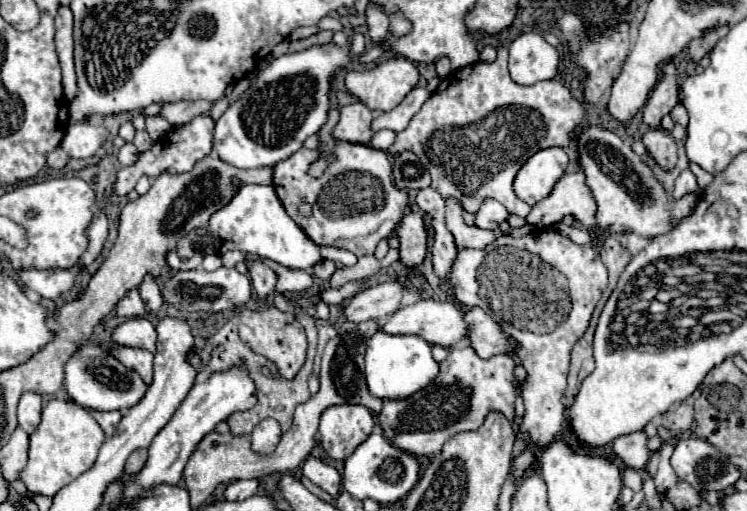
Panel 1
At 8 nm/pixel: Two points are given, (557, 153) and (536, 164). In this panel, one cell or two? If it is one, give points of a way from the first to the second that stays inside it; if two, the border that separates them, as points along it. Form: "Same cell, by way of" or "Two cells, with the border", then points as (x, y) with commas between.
Same cell, by way of (536, 162)

